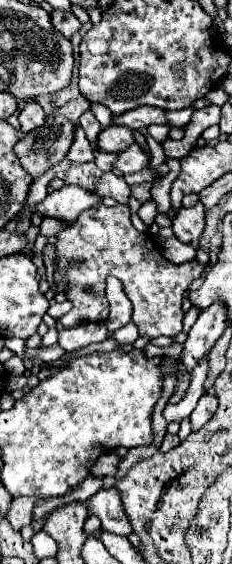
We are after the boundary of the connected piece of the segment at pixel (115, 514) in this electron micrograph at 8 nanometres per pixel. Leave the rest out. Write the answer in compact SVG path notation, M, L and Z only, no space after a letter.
M100 489L90 501L86 501L86 507L102 521L102 529L110 531L114 535L130 535L132 527L128 523L128 517L122 509L122 499L118 489Z

